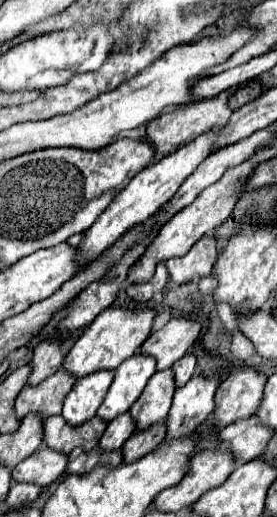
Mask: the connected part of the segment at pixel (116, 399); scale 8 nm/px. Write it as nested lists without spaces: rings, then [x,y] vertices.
[[[135,353],[133,357],[125,359],[115,369],[115,379],[113,379],[109,393],[103,401],[103,405],[99,407],[97,415],[107,421],[113,421],[117,415],[129,411],[131,405],[143,393],[151,375],[157,371],[155,365],[157,365],[155,357],[141,355],[141,353]]]

